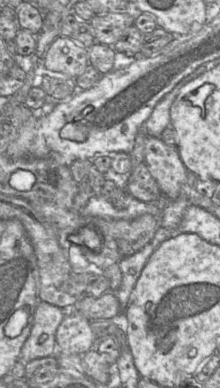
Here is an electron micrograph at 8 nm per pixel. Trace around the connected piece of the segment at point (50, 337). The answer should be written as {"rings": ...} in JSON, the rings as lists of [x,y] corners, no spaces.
{"rings":[[[39,301],[34,314],[33,326],[22,347],[20,359],[30,362],[37,358],[55,355],[57,351],[56,332],[64,317],[64,311],[61,308]]]}

